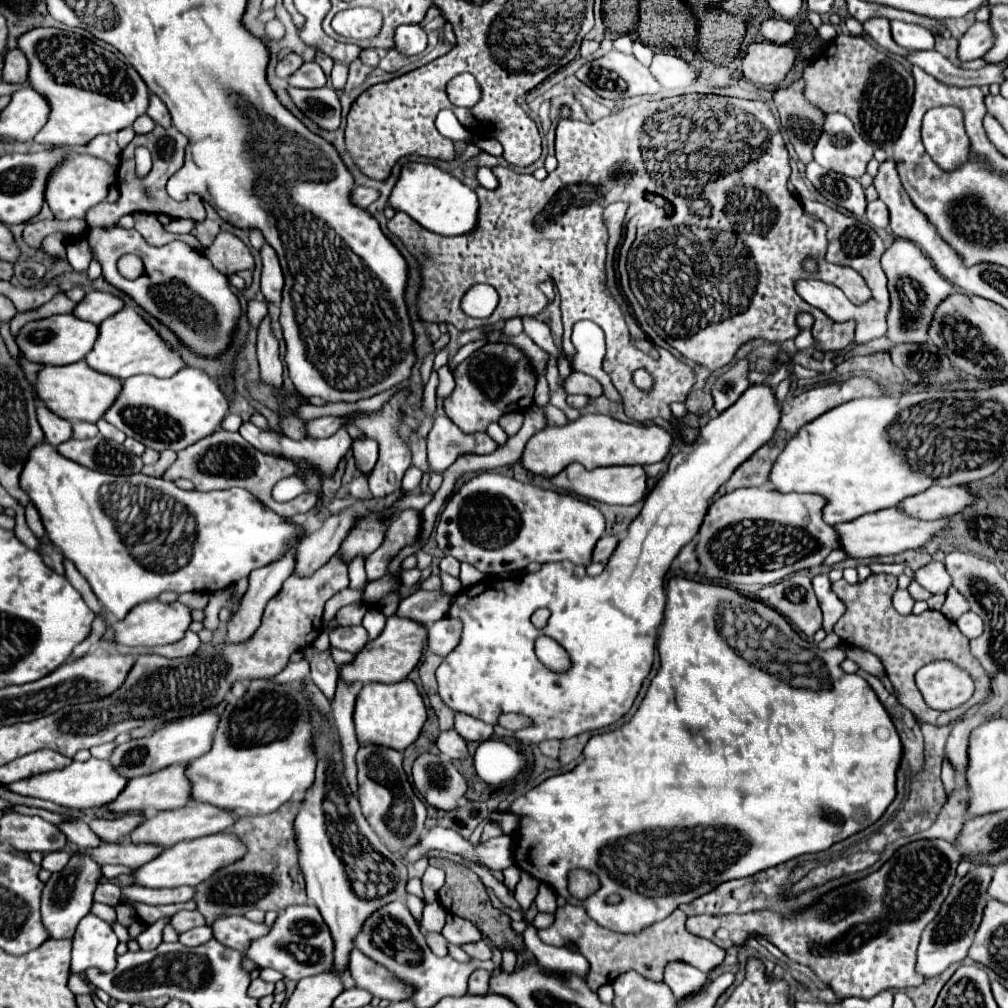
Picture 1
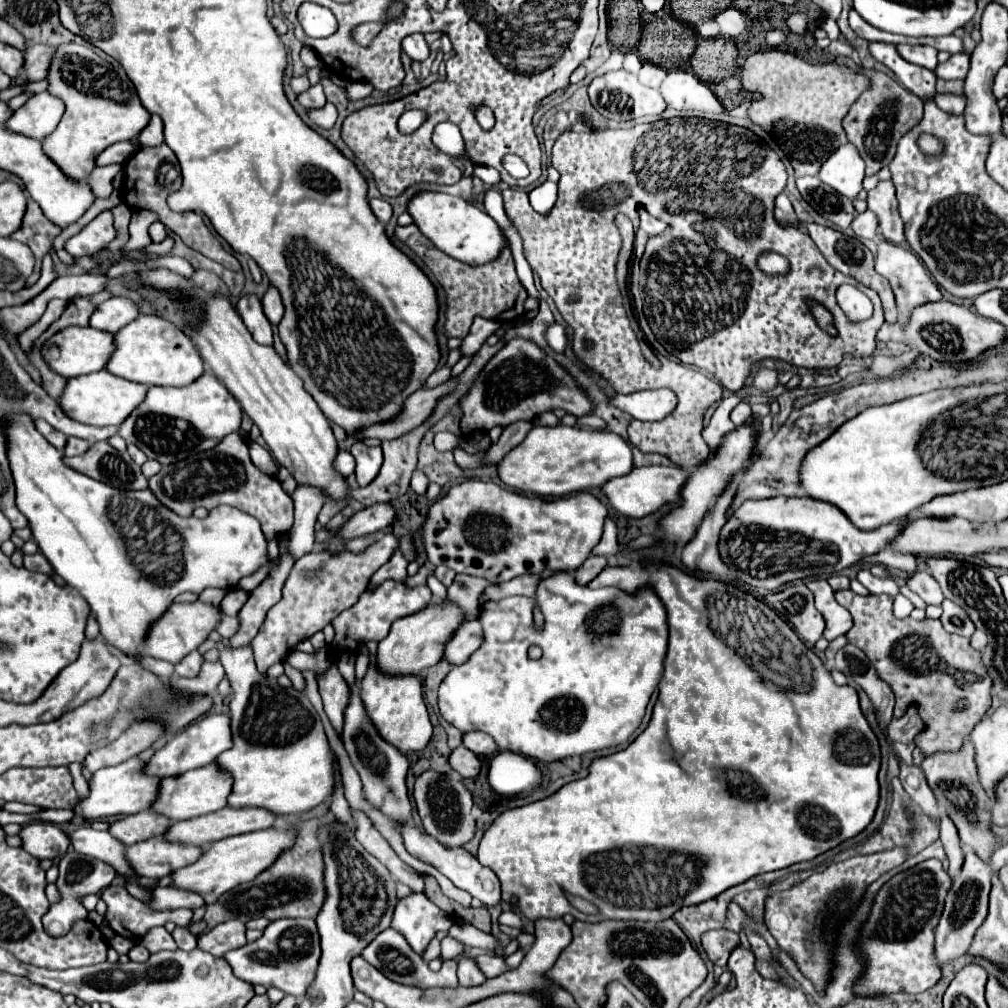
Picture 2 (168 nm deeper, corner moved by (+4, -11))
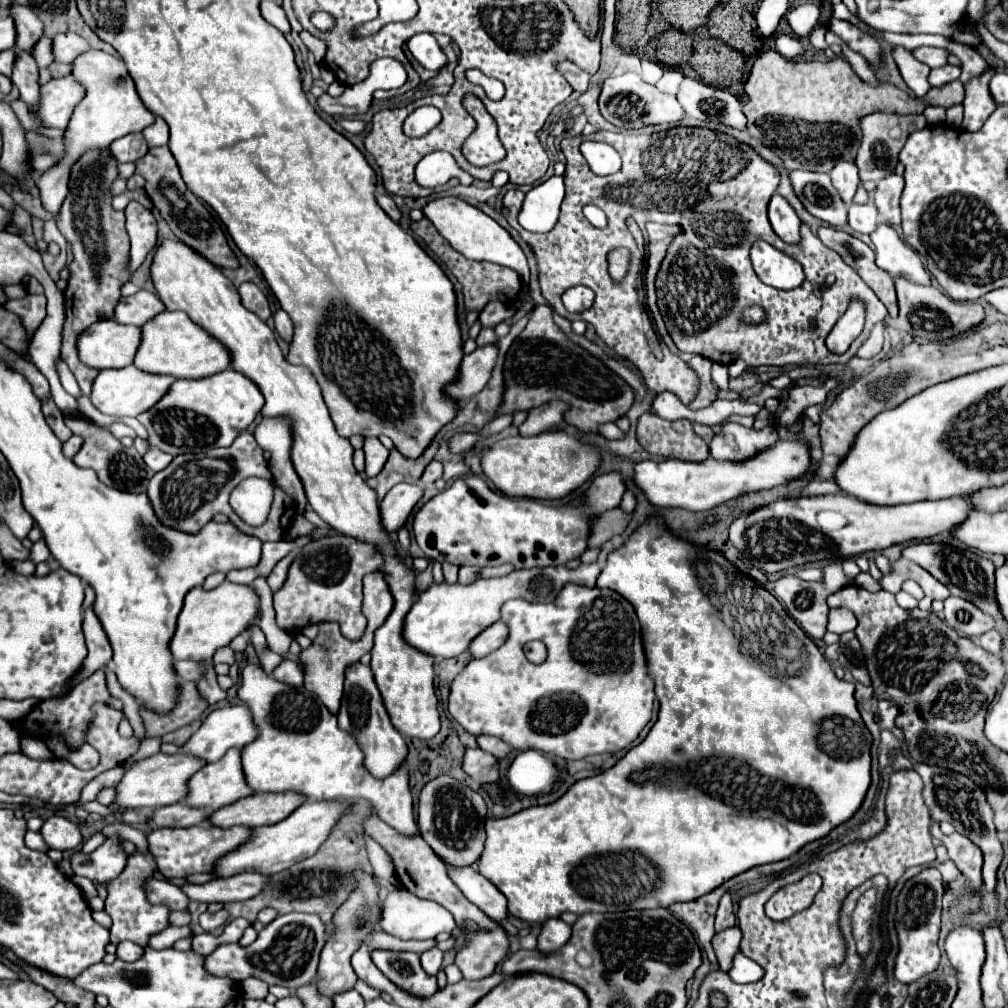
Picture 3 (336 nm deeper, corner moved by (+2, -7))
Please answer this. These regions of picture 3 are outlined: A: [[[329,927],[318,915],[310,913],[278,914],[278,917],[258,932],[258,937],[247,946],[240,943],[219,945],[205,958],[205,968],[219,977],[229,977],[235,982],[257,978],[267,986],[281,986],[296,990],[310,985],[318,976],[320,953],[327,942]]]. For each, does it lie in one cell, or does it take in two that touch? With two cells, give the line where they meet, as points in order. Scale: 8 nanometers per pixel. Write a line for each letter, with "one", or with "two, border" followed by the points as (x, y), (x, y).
A: one

